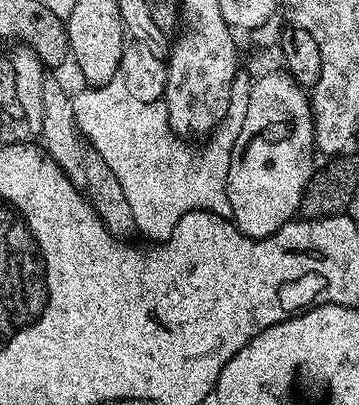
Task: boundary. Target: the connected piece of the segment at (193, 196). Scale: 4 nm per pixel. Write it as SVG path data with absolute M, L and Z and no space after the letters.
M243 74L236 75L231 87L231 101L227 116L210 133L207 149L194 156L171 133L173 121L167 116L166 104L141 102L129 94L122 79L116 78L99 87L83 86L71 97L75 124L82 139L109 166L121 182L129 206L133 206L135 227L149 236L150 241L168 240L178 226L179 219L190 212L216 212L230 217L231 207L227 197L227 175L233 154L233 142L245 126L245 110L249 110L252 81Z

